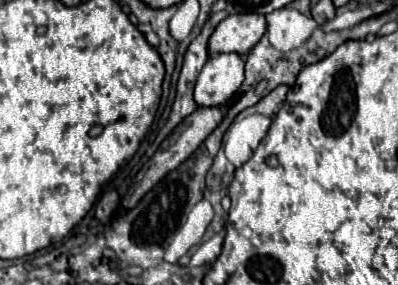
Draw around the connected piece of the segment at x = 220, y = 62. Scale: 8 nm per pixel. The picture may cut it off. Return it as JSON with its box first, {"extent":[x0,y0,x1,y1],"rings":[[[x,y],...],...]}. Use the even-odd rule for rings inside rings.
{"extent":[193,54,243,106],"rings":[[[215,54],[197,76],[193,98],[197,106],[225,104],[243,82],[243,58],[239,54]]]}

